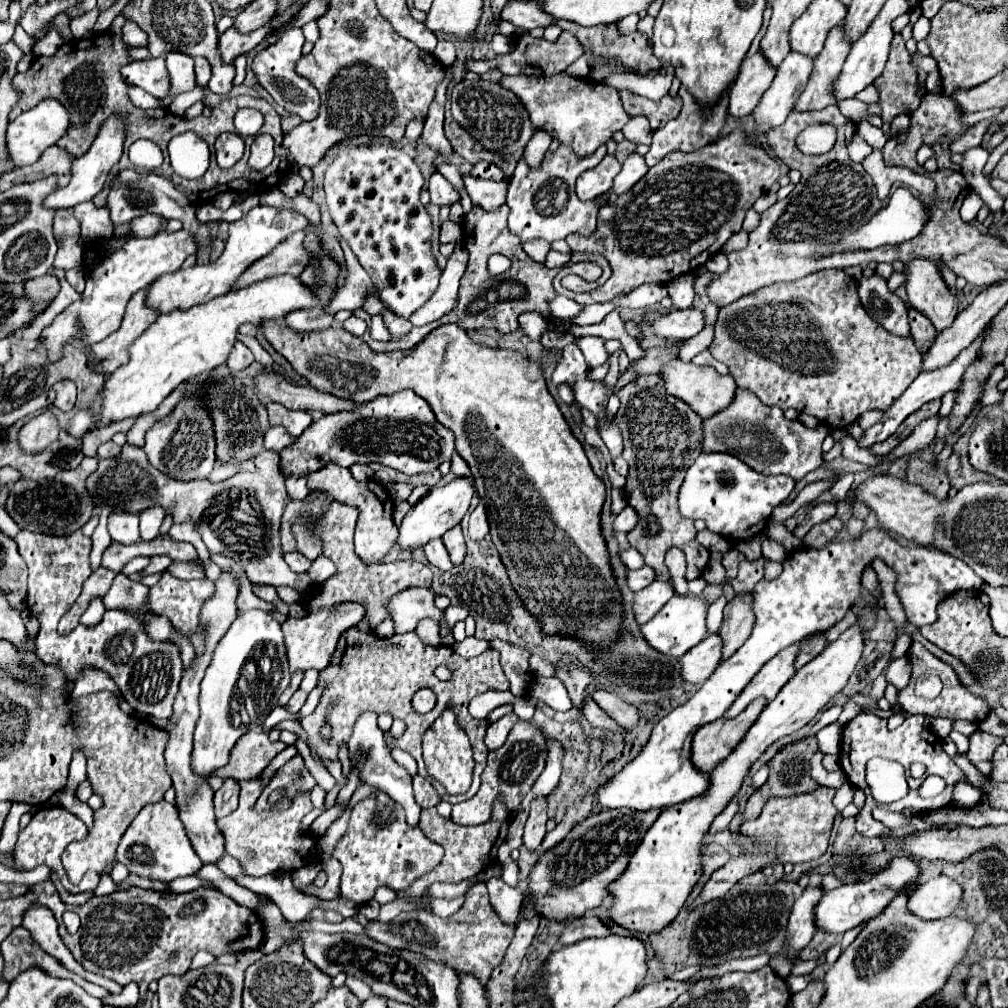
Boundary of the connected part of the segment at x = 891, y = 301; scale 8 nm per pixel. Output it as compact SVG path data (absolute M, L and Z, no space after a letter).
M876 274L872 278L860 278L858 294L860 294L862 306L866 308L872 320L882 324L892 334L898 334L898 336L910 334L908 308L894 292L888 290L884 278Z

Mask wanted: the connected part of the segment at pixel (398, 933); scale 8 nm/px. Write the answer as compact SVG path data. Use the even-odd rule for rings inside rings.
M484 882L474 884L466 892L464 906L448 916L440 918L432 910L412 910L412 912L400 912L392 922L382 924L382 922L370 922L370 938L378 940L390 948L400 948L400 950L412 950L416 954L422 954L426 960L442 962L444 966L454 968L456 972L462 974L472 974L480 980L484 986L484 992L488 996L488 980L492 976L492 970L498 968L504 960L506 948L512 942L514 936L514 926L506 926L500 922L498 914L494 912L490 900L488 900L488 890Z

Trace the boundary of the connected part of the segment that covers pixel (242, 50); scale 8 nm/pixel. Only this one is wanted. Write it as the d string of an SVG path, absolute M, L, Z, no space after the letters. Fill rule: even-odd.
M292 4L272 26L266 24L266 26L262 26L262 28L258 28L256 32L250 32L250 34L246 34L246 36L242 36L240 32L234 32L232 28L228 28L228 30L226 30L224 34L220 34L220 38L218 38L218 50L220 50L222 62L224 62L224 64L232 64L236 56L250 52L254 46L258 46L258 44L262 42L262 38L264 38L270 30L278 28L278 24L284 24L284 22L286 22L286 16L292 16L294 12L298 12L298 8L300 8L300 4Z

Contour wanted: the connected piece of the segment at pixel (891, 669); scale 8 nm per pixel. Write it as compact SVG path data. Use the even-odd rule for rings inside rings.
M907 655L892 661L886 670L886 680L892 684L898 691L904 689L911 677L912 668Z

